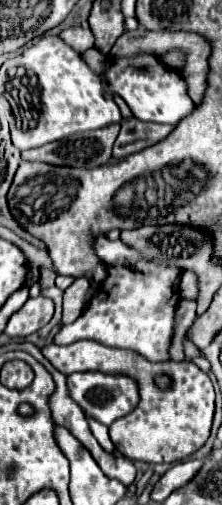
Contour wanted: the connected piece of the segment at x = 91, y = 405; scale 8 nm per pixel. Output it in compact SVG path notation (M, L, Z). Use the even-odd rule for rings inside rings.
M100 371L72 373L68 375L68 389L70 389L72 399L76 399L76 403L84 409L84 413L104 425L112 425L116 419L128 415L140 401L136 379L122 373L116 373L116 375L108 375Z

